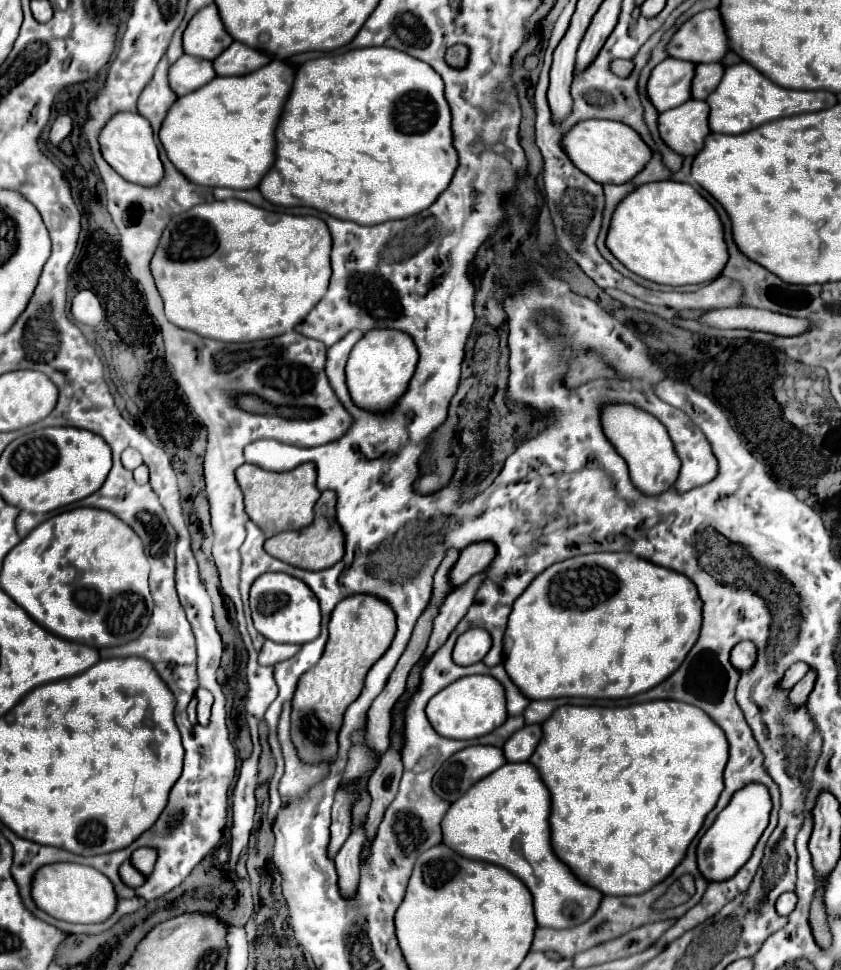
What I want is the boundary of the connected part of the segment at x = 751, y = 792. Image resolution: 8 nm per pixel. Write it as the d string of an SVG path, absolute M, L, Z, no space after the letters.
M750 784L746 788L740 788L732 796L728 806L718 814L716 822L700 838L698 868L700 868L702 876L708 878L710 882L726 880L726 878L734 876L748 862L756 842L760 840L762 832L766 830L770 810L772 810L772 800L770 800L770 792L764 784Z

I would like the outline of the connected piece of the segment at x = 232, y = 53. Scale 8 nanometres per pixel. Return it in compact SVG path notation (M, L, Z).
M232 42L232 46L214 60L214 70L218 76L240 76L254 72L268 62L270 58L266 54L260 54L242 42Z

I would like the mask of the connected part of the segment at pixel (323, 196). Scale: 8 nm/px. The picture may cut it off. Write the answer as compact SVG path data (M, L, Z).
M358 48L346 54L324 56L324 58L304 62L296 72L294 88L282 116L284 118L280 118L280 124L276 130L276 142L278 142L276 162L258 186L262 196L278 206L310 206L320 212L328 212L340 220L350 220L356 224L382 224L386 220L400 220L426 210L448 188L448 182L458 166L458 154L452 148L452 116L450 116L448 100L444 98L444 80L440 78L440 74L436 74L436 70L432 70L432 66L400 50Z

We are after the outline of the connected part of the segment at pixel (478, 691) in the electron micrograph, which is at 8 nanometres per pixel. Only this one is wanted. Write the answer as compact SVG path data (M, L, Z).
M474 674L464 676L440 690L426 706L428 720L432 722L434 730L440 736L456 738L456 740L470 740L484 734L490 734L498 726L502 726L508 718L506 710L506 692L504 686L494 676Z

